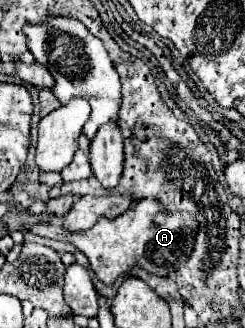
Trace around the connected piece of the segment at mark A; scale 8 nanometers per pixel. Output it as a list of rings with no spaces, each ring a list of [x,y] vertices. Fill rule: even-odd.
[[[144,198],[134,202],[122,216],[114,220],[102,218],[94,228],[84,232],[66,232],[62,228],[50,228],[50,224],[30,224],[30,232],[38,236],[50,236],[60,242],[74,244],[90,260],[90,268],[100,278],[102,284],[112,286],[120,274],[130,272],[132,268],[144,268],[150,274],[166,276],[174,272],[188,260],[194,246],[194,232],[198,230],[196,220],[188,212],[166,212],[160,202]]]

